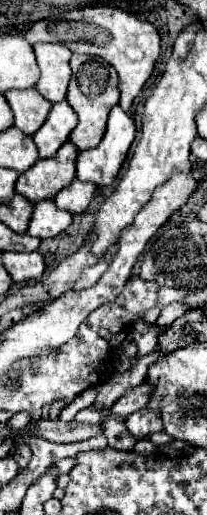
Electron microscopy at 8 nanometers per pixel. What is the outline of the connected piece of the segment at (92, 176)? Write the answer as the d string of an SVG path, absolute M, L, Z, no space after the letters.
M115 105L109 113L109 121L107 121L107 131L105 131L105 137L103 141L93 147L93 149L85 149L79 153L77 157L77 179L81 181L89 181L89 183L95 183L95 185L111 185L127 157L127 151L131 147L135 139L135 123L133 119L121 111L119 105Z

